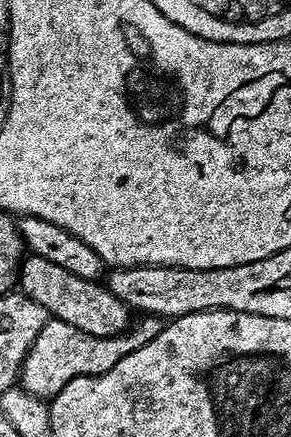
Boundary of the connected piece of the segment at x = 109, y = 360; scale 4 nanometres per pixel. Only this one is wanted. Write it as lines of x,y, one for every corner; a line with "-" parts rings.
145,315
144,320
136,328
136,340
129,334
118,336
95,336
80,330
68,322
58,319
49,319
48,324
38,334
32,349
24,359
24,367
20,369
19,383
25,392
37,396
42,401
51,401
59,395
67,384
79,376
97,376
122,362
126,354
135,348
146,346
161,332
162,324
157,317

